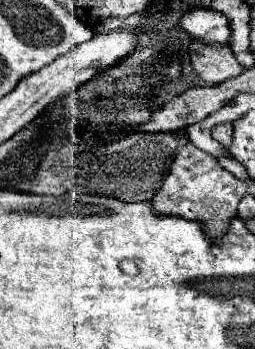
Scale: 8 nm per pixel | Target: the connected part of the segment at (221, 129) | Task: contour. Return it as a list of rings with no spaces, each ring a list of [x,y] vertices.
[[[216,124],[212,128],[214,140],[218,140],[222,146],[230,146],[230,136],[232,136],[232,124]]]

